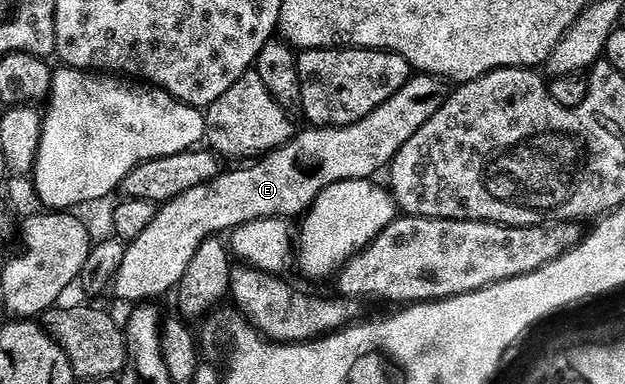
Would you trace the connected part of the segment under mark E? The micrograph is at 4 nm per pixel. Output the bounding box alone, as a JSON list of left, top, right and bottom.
[113,75,449,303]

